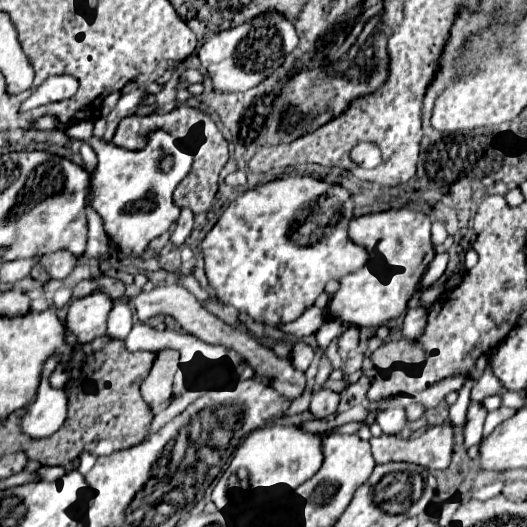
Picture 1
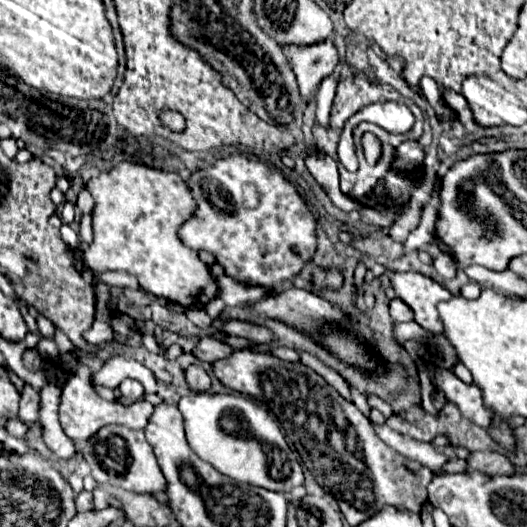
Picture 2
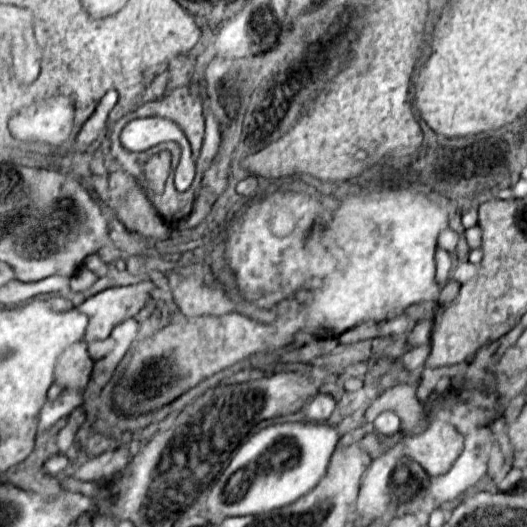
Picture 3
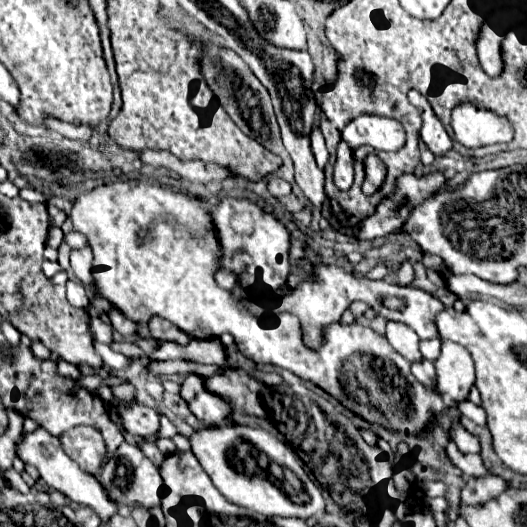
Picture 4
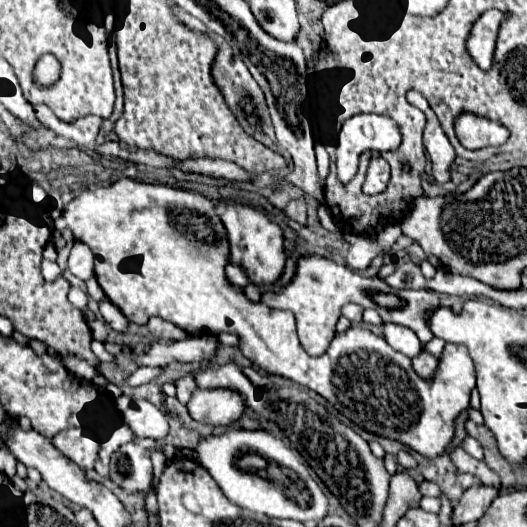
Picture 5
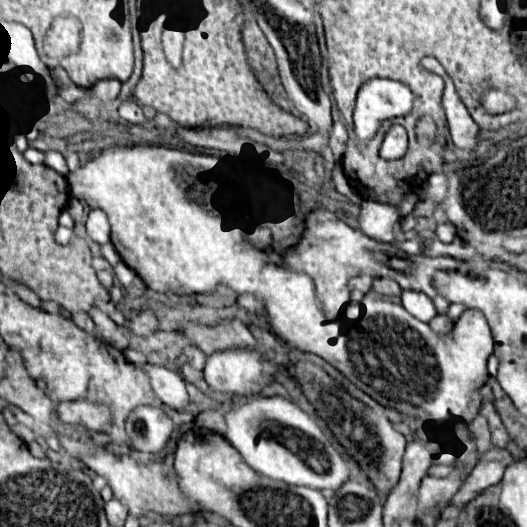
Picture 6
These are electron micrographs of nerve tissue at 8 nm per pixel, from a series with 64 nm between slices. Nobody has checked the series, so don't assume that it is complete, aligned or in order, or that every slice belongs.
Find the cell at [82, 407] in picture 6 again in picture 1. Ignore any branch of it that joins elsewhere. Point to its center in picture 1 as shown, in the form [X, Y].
[432, 451]

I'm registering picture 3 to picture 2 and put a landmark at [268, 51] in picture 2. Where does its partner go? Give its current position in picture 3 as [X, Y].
[271, 76]

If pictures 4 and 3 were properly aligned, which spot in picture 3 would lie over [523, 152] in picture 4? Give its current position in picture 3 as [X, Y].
[3, 152]

